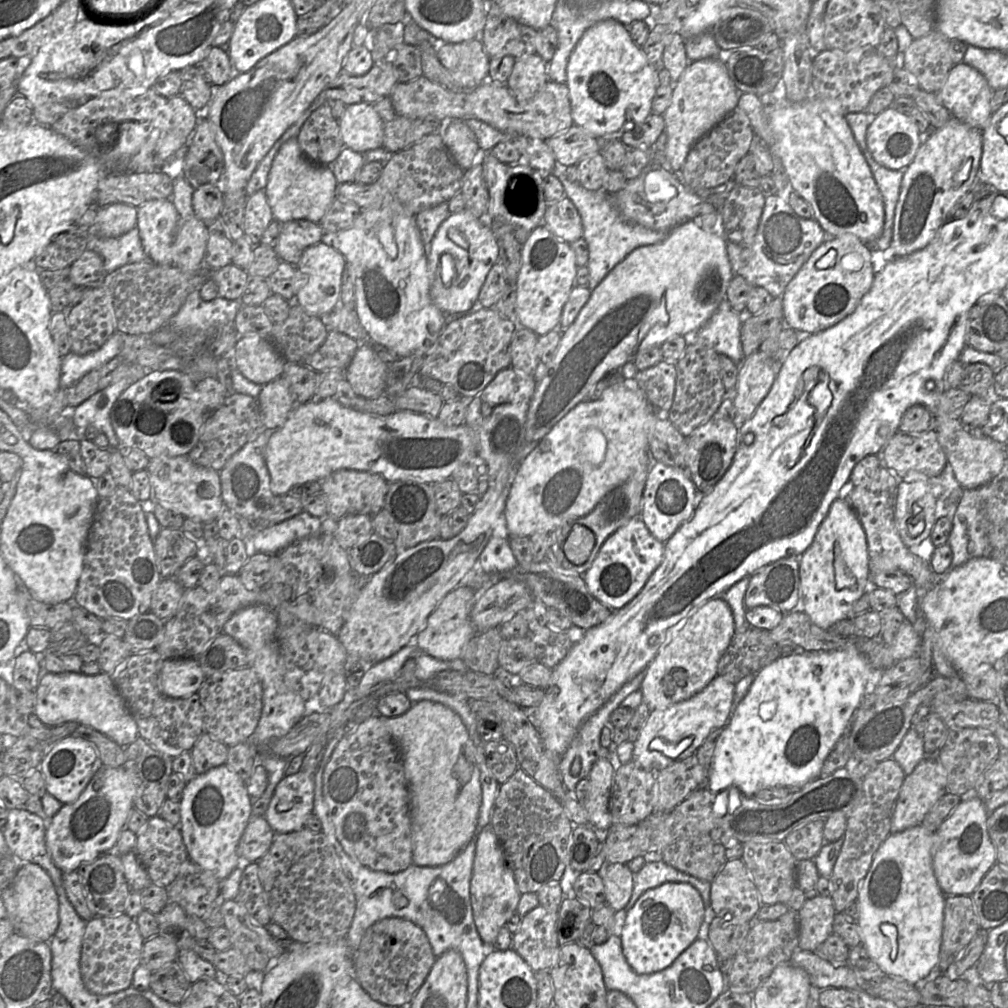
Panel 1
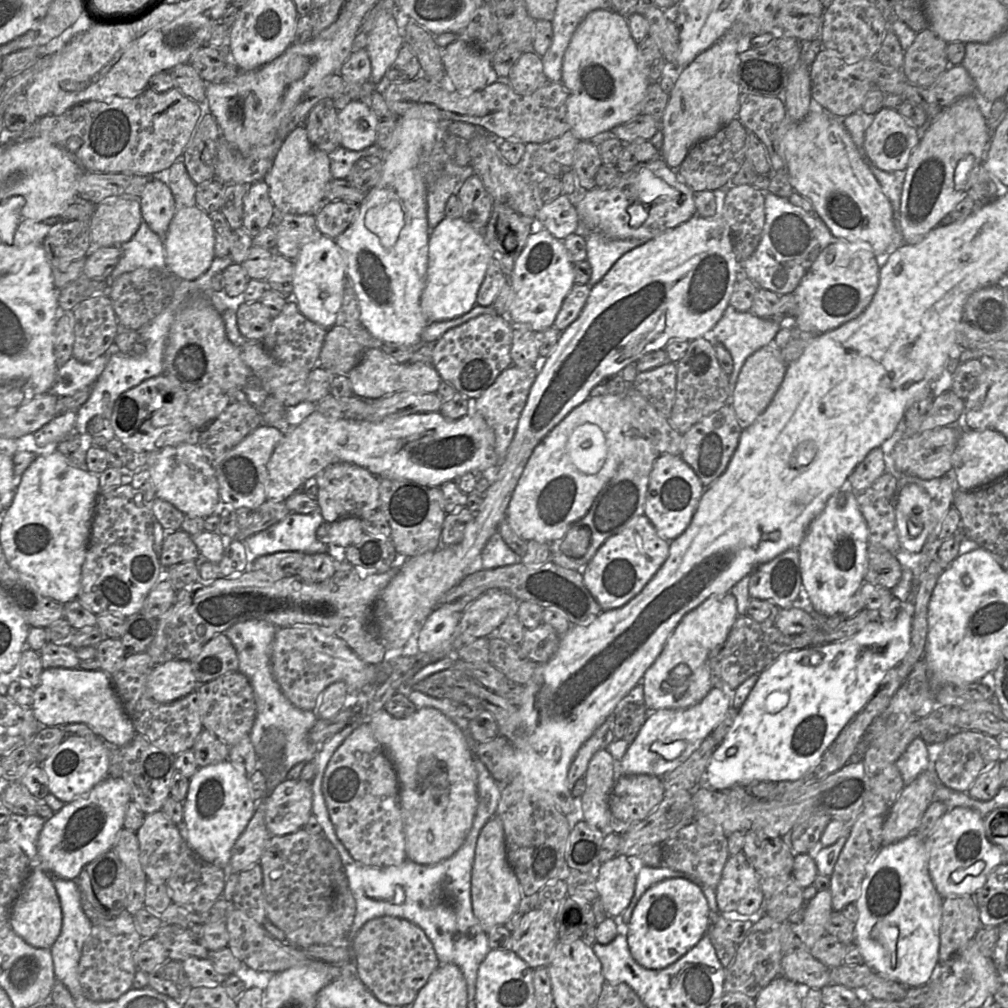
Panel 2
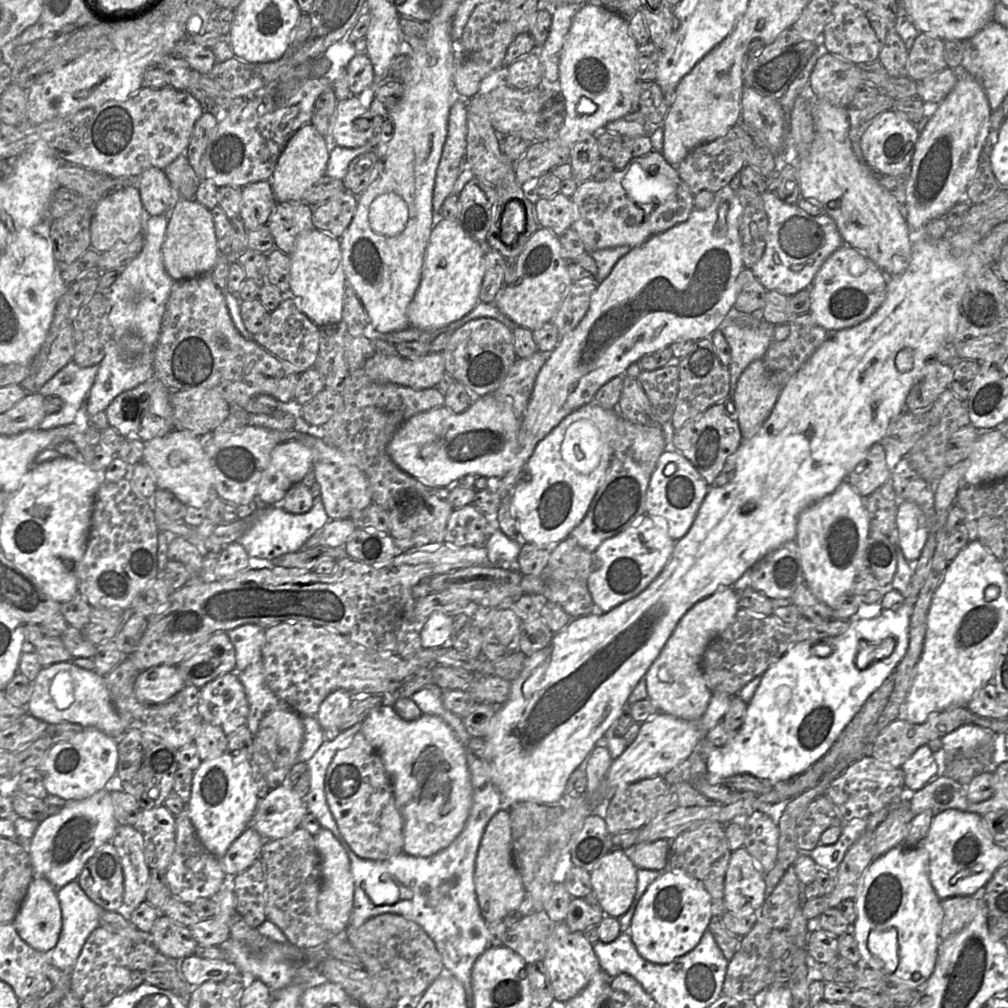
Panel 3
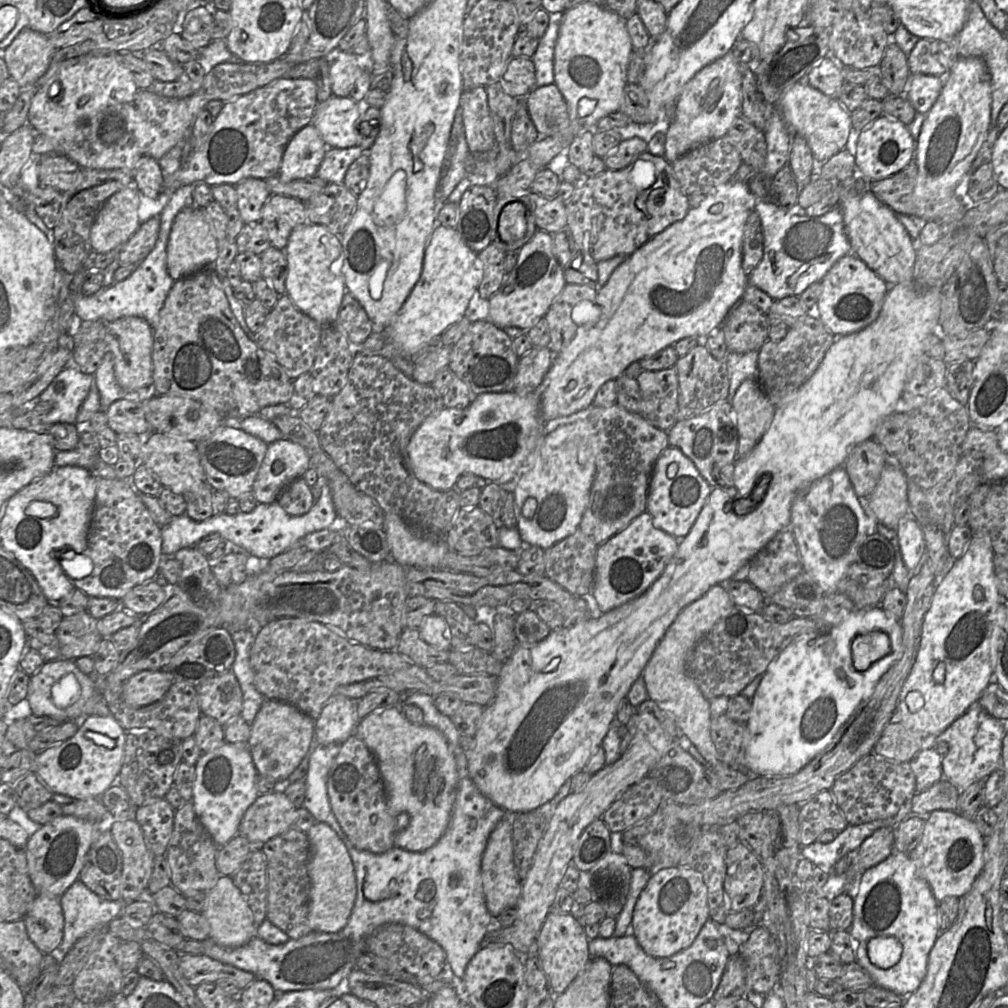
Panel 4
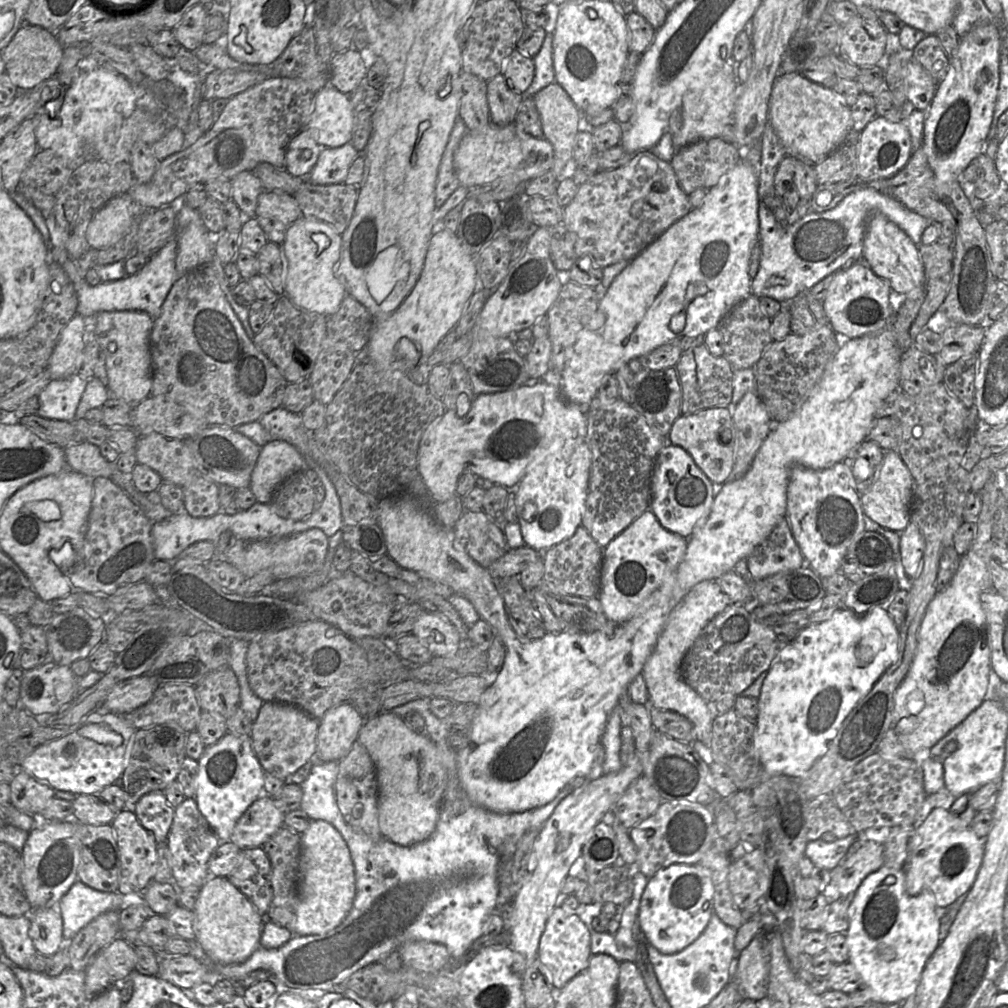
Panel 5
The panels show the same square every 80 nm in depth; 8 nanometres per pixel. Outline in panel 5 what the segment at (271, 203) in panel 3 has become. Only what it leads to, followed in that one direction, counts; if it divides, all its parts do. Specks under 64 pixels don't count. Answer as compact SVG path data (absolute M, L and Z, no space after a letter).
M242 171L231 179L232 200L244 218L254 218L257 199L264 190L260 179L253 171Z

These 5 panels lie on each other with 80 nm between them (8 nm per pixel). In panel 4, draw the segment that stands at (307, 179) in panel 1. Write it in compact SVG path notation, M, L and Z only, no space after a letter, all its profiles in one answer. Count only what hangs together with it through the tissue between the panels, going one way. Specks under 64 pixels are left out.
M312 123L304 126L288 142L278 177L290 182L315 176L326 150L327 145L316 127Z

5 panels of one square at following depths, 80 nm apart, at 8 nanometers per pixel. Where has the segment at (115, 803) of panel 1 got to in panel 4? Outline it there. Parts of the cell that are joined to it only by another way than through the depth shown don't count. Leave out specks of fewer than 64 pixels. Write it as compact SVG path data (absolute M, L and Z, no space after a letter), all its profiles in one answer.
M61 815L41 825L29 836L25 853L31 882L37 894L59 898L77 879L84 866L86 855L101 831L110 830L109 821L98 823L71 815Z

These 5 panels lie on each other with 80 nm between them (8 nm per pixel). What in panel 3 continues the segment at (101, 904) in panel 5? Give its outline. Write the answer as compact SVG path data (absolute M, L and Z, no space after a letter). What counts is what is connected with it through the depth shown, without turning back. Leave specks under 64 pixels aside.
M77 880L57 889L57 896L61 907L62 929L56 946L50 952L50 964L62 972L71 973L89 935L100 926L100 914L105 910L85 894Z

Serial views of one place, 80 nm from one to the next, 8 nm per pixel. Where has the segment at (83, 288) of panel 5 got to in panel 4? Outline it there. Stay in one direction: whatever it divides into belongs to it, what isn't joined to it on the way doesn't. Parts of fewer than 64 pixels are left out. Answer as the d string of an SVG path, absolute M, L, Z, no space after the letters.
M192 184L184 185L171 193L168 203L159 214L160 228L155 246L130 276L108 287L103 286L91 296L72 294L74 312L78 321L101 320L113 322L122 317L136 316L144 318L153 330L157 327L160 311L175 282L167 271L166 248L171 226L179 211L187 207L194 207L193 188L194 185Z

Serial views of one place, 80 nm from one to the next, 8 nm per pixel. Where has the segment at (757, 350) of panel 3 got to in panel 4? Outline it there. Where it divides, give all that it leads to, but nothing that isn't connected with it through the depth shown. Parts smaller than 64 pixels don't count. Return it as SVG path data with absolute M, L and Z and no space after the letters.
M750 351L739 354L729 352L726 357L726 364L730 379L728 401L733 401L737 389L741 383L750 378L757 378L758 376L758 356L759 351Z

